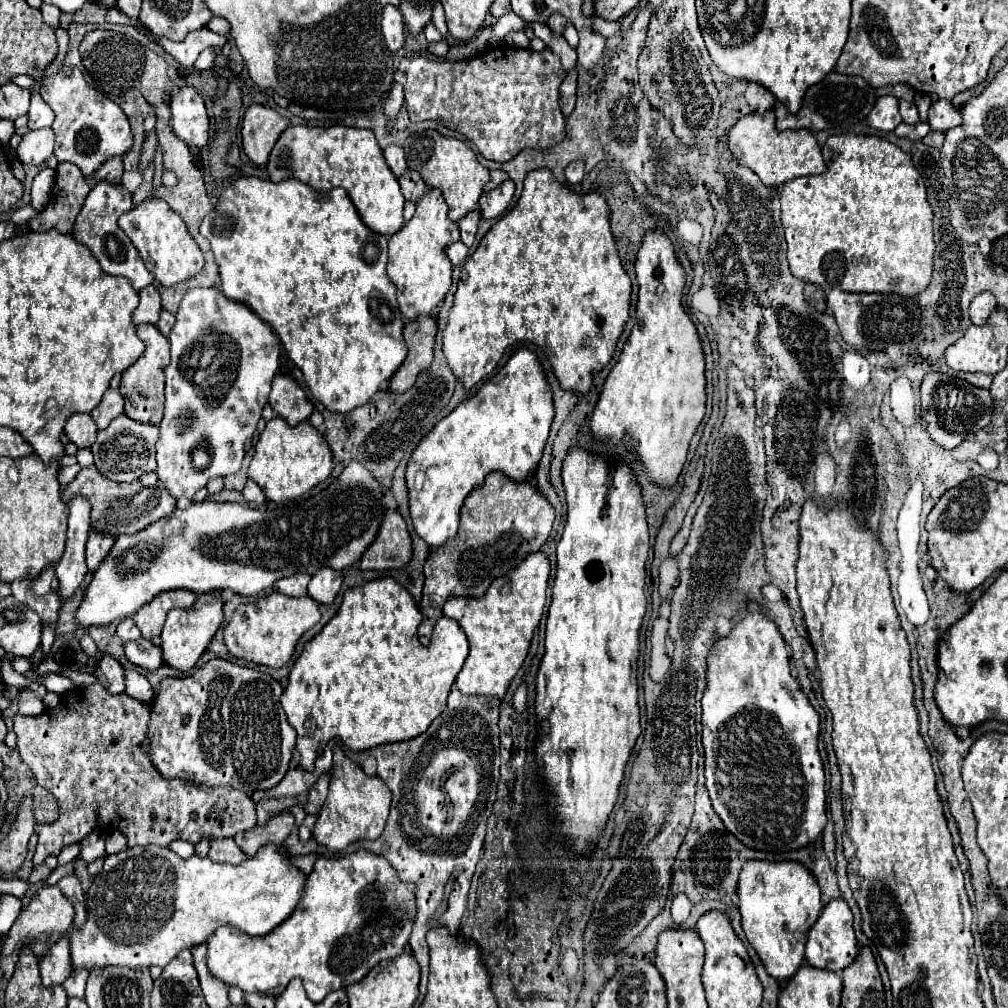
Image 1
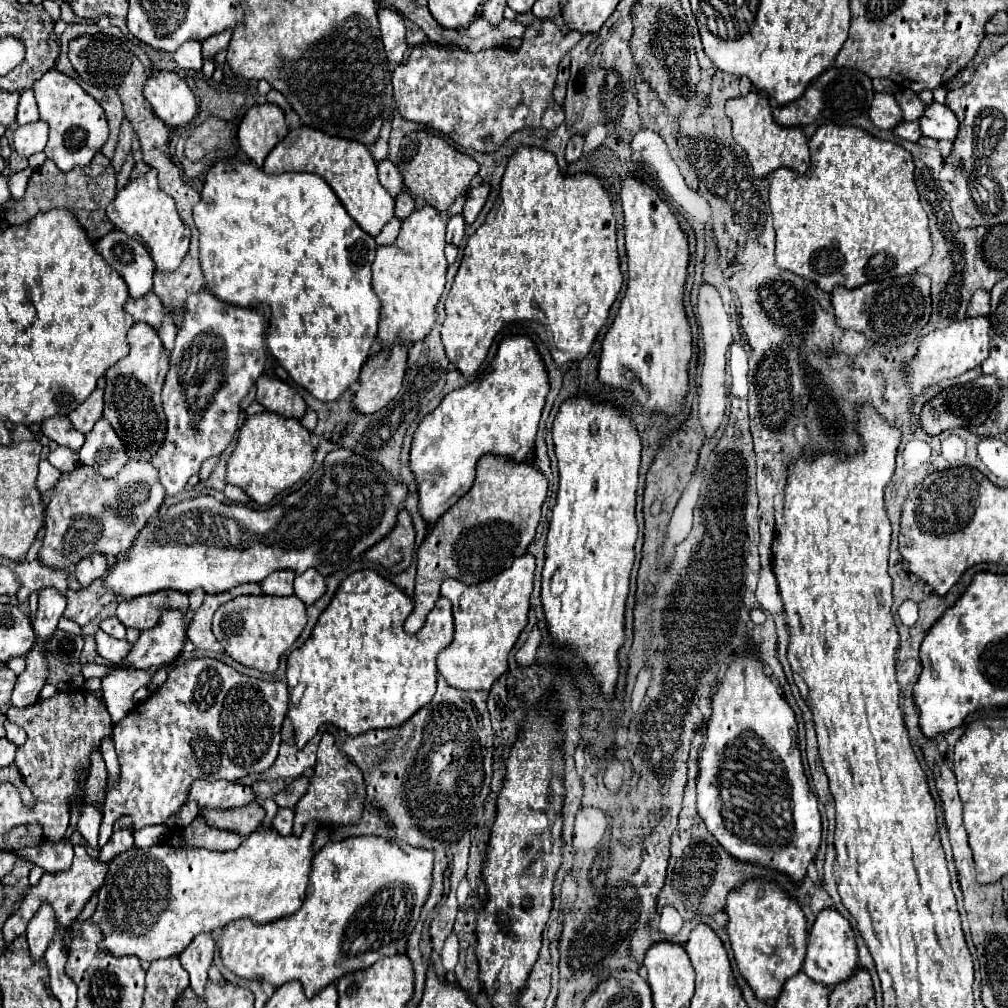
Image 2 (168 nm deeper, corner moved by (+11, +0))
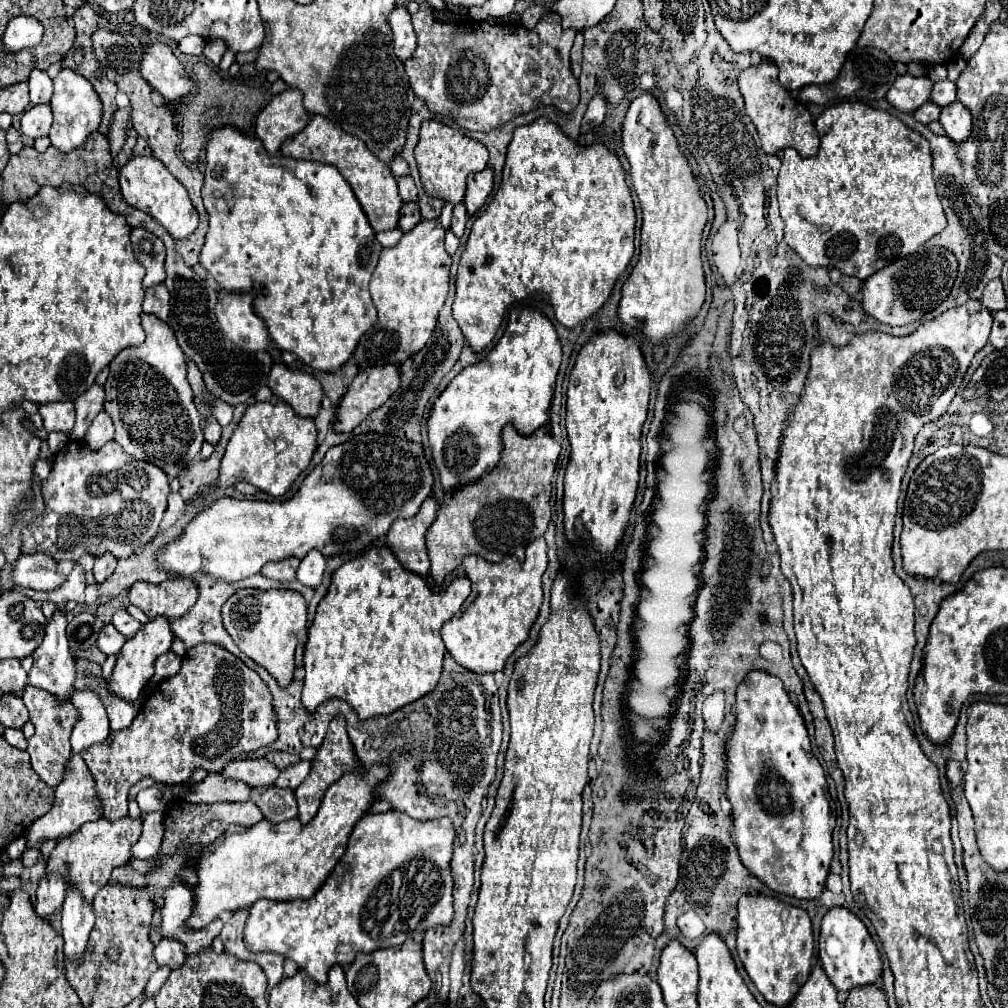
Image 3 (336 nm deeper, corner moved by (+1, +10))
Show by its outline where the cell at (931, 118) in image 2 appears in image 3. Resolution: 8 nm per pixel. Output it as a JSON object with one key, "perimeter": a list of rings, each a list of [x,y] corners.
{"perimeter":[[[953,102],[953,104],[947,104],[943,110],[941,110],[941,118],[939,118],[941,126],[945,128],[947,136],[953,140],[953,142],[963,142],[969,134],[971,134],[971,114],[969,110],[961,104],[961,102]]]}

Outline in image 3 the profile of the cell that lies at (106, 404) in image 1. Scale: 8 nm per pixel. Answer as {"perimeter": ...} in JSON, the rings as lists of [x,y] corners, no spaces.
{"perimeter":[[[93,384],[85,394],[81,394],[75,400],[77,422],[75,422],[75,428],[67,434],[69,440],[81,440],[85,436],[93,418],[103,410],[103,402],[105,402],[105,388],[99,384]]]}

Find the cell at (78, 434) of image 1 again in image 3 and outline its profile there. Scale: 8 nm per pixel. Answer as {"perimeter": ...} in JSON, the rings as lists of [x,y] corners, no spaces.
{"perimeter":[[[53,402],[53,404],[41,404],[39,414],[43,418],[45,430],[59,430],[59,432],[71,432],[75,426],[75,406],[73,402]]]}

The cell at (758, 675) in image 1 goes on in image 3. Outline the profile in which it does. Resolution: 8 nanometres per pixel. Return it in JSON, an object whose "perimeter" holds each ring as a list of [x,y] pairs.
{"perimeter":[[[751,670],[737,688],[737,718],[735,718],[733,732],[729,736],[729,748],[727,748],[727,760],[725,760],[725,796],[731,804],[731,818],[733,818],[733,834],[731,836],[733,836],[733,842],[737,844],[741,862],[753,876],[757,876],[761,882],[765,882],[771,890],[781,892],[781,894],[789,894],[789,896],[795,896],[795,898],[807,898],[807,900],[817,898],[821,894],[821,890],[825,886],[825,878],[829,874],[829,864],[831,864],[831,858],[833,858],[831,834],[833,834],[833,828],[835,828],[835,816],[831,814],[831,806],[829,806],[825,790],[827,790],[825,772],[823,772],[819,760],[811,752],[811,740],[809,740],[807,728],[805,728],[805,722],[803,722],[797,706],[793,704],[789,692],[785,690],[783,682],[777,676],[769,674],[769,672]]]}

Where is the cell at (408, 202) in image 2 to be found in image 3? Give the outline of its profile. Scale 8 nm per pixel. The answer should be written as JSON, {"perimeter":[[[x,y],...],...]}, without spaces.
{"perimeter":[[[409,202],[405,206],[401,206],[401,218],[399,218],[399,228],[403,232],[409,232],[415,222],[421,220],[421,212],[419,212],[419,206],[415,202]]]}

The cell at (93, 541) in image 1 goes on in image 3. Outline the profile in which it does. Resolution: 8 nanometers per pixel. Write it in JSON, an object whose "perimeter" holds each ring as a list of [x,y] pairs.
{"perimeter":[[[103,554],[103,556],[97,556],[95,558],[95,566],[93,566],[93,576],[97,582],[103,582],[107,580],[113,572],[115,572],[115,566],[117,566],[117,558],[113,554]]]}

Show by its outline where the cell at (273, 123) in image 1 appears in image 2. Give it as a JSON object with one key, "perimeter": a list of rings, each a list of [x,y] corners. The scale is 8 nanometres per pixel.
{"perimeter":[[[261,104],[247,110],[241,120],[237,140],[241,150],[261,168],[267,154],[281,142],[289,132],[285,114],[275,104]]]}

